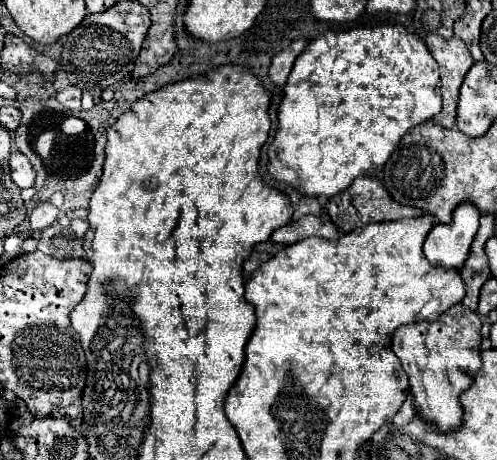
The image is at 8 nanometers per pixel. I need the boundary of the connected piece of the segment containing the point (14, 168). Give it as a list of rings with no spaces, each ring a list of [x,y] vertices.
[[[14,153],[10,157],[10,175],[12,175],[12,181],[20,187],[20,189],[26,189],[26,187],[32,187],[34,185],[34,169],[28,161],[26,155],[22,153]]]

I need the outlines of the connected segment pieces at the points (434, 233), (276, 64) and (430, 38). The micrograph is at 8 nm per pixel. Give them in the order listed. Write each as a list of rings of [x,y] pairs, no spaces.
[[[462,203],[456,207],[454,215],[452,215],[452,223],[450,225],[434,225],[424,241],[424,255],[432,265],[440,265],[446,269],[460,269],[464,265],[464,261],[470,255],[470,245],[476,237],[478,231],[478,209],[472,203]]]
[[[294,41],[292,45],[288,45],[286,49],[282,49],[274,59],[272,59],[272,65],[270,65],[270,79],[276,87],[282,87],[286,83],[286,77],[292,69],[292,63],[296,61],[296,57],[306,49],[308,41]]]
[[[436,33],[426,35],[426,47],[432,53],[432,57],[440,65],[440,79],[442,79],[442,111],[434,117],[436,125],[442,125],[446,129],[452,129],[456,125],[456,107],[458,107],[458,89],[464,81],[464,75],[470,71],[472,55],[468,47],[452,37],[442,39]]]

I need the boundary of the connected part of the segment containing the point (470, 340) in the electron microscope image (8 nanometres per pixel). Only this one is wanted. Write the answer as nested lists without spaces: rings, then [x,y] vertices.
[[[462,303],[450,307],[436,321],[412,323],[400,327],[392,337],[392,351],[402,361],[402,369],[408,375],[410,393],[414,397],[416,415],[434,425],[440,433],[456,431],[464,423],[464,409],[460,395],[472,387],[474,373],[480,371],[480,319],[474,311]]]

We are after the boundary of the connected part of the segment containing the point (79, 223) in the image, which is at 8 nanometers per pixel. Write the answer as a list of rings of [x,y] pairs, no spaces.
[[[72,219],[70,223],[54,223],[42,231],[38,239],[38,249],[54,259],[82,259],[84,257],[84,233],[88,223],[84,219]]]

